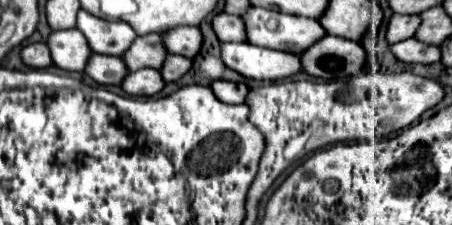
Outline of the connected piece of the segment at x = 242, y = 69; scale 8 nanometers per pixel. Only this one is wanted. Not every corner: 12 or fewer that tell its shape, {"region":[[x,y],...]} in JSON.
{"region":[[220,43],[228,69],[256,81],[300,71],[298,55]]}

